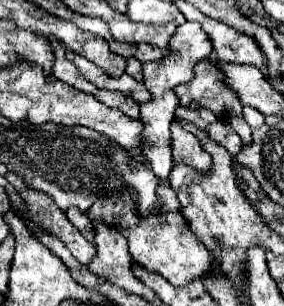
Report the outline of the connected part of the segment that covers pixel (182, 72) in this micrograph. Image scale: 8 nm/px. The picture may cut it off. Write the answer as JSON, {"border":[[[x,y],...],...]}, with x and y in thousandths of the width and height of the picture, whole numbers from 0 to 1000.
{"border":[[[651,72],[637,85],[623,85],[616,118],[602,124],[595,150],[588,150],[595,176],[574,183],[553,203],[511,203],[504,209],[504,275],[518,281],[518,294],[532,294],[539,327],[496,340],[489,373],[496,373],[496,399],[504,399],[504,510],[518,516],[539,569],[553,582],[595,582],[595,562],[609,549],[609,510],[602,510],[602,392],[616,379],[616,353],[630,346],[630,320],[616,314],[609,288],[623,275],[665,268],[680,248],[680,216],[701,196],[722,196],[743,183],[750,170],[750,144],[736,131],[736,118],[722,111],[722,98],[694,78],[694,72]]]}

